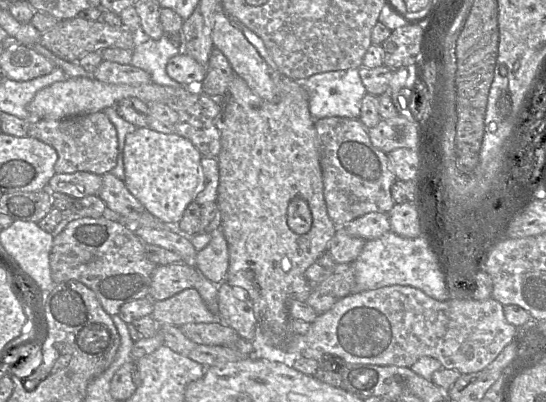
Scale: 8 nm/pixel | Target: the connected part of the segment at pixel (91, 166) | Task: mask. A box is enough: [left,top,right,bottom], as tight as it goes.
[28,111,117,175]

